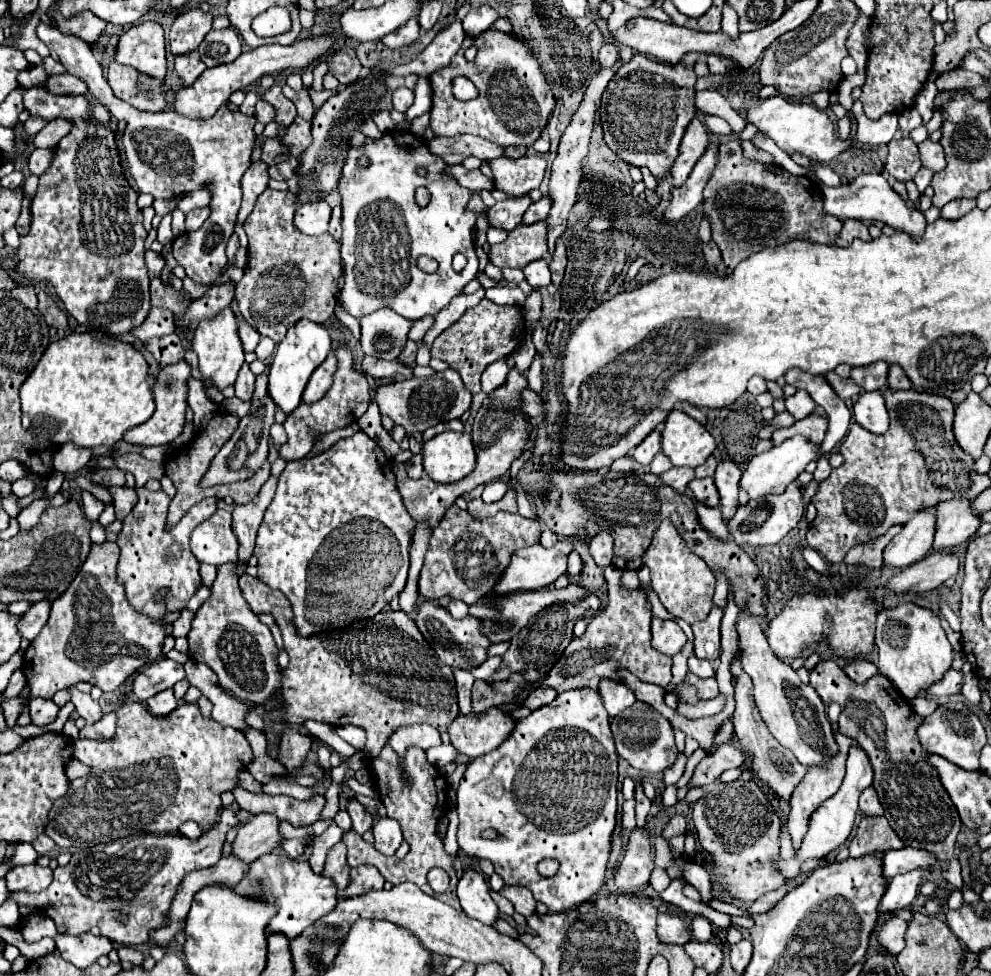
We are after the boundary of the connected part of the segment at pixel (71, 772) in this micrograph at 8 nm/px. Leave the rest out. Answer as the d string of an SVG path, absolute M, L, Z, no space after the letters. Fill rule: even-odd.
M72 759L68 765L66 765L66 773L68 773L68 779L76 779L76 777L84 777L86 773L90 773L90 767L86 767L82 761L78 759Z

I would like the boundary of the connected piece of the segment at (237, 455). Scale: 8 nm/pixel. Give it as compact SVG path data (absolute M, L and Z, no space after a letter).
M268 395L264 399L252 403L252 409L240 421L232 439L228 439L228 443L224 443L224 447L218 451L216 459L212 459L208 471L204 473L204 479L200 479L200 487L236 483L236 481L244 481L244 479L250 479L252 475L256 475L256 471L268 459L268 439L270 439L270 425L274 423L274 411L276 411L276 405Z

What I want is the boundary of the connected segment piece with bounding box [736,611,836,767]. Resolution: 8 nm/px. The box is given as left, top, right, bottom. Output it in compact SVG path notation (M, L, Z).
M748 611L740 613L736 621L736 631L742 651L742 669L754 681L754 701L760 717L764 719L772 735L784 747L788 747L802 765L824 767L828 759L836 755L836 739L826 715L826 705L822 703L812 685L802 683L798 673L772 653L756 617L752 617Z

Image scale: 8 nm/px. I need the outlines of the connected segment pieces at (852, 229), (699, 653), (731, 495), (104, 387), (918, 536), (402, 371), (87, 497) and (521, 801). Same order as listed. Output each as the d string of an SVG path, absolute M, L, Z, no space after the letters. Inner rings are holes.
M848 219L848 221L844 221L842 233L838 235L838 239L836 239L836 245L840 245L840 247L848 247L848 245L850 245L854 239L872 241L872 237L870 237L870 233L868 233L868 227L866 227L862 221Z
M712 607L710 615L692 625L694 631L694 655L702 659L718 659L720 655L720 619L724 609Z
M720 461L714 473L714 481L720 493L720 511L722 517L728 521L736 513L738 505L738 481L740 481L742 469L734 461Z
M70 333L68 337L48 345L38 361L38 367L22 383L22 427L30 431L36 439L52 445L74 443L88 449L112 447L130 427L148 421L154 413L154 399L146 377L148 363L130 343L124 343L116 337L98 341L90 333Z
M934 507L918 513L884 549L884 565L904 569L924 559L934 541Z
M364 357L362 373L372 379L390 379L390 377L412 377L412 369L402 365L400 361L382 361L376 357Z
M82 491L82 507L84 507L84 513L86 513L86 517L94 523L98 517L100 517L100 513L104 511L104 503L100 503L100 499L96 499L92 493L88 493L88 491Z
M572 689L572 691L564 691L564 693L560 693L550 705L546 705L546 707L540 707L540 709L536 709L536 711L532 711L528 717L524 717L522 721L518 721L516 723L516 727L514 727L514 731L512 731L512 735L500 745L500 747L496 747L496 751L490 751L488 755L484 755L484 757L478 757L478 759L474 759L474 761L470 761L468 763L468 769L466 769L466 773L464 773L464 777L462 777L462 781L460 781L460 787L458 787L458 803L456 803L456 811L458 811L458 817L460 817L460 825L458 825L458 843L460 843L460 849L466 853L466 855L470 855L470 857L478 857L478 859L490 859L492 863L494 863L494 871L504 879L504 883L506 885L524 885L524 887L528 887L532 893L534 893L534 897L536 897L536 901L542 901L550 911L554 911L554 913L560 913L560 911L566 911L566 909L570 909L570 907L574 907L574 905L580 905L580 903L586 903L586 901L590 901L596 893L598 893L598 889L602 887L602 883L604 883L604 869L606 869L606 863L608 863L608 853L610 853L610 841L612 841L612 831L614 831L614 825L616 825L616 779L618 779L618 771L616 771L616 759L618 759L618 755L616 755L616 749L614 749L614 739L612 739L612 733L610 733L610 717L608 717L608 711L606 711L606 707L604 707L604 701L602 701L602 697L600 697L600 693L598 691L594 691L594 689L580 689L580 691L576 691L576 689ZM548 731L560 731L560 755L544 755L544 757L528 757L528 751L532 751L532 747L536 747L536 743L540 743L540 739L544 739L544 735L548 735ZM484 829L496 829L498 833L500 833L500 839L498 841L502 841L502 843L498 843L498 841L486 841L486 839L482 839L482 831ZM542 859L556 859L558 863L560 863L560 869L558 869L558 873L554 875L554 877L550 877L550 879L544 879L544 877L540 877L540 873L538 873L538 869L536 869L536 865L538 865L538 861L542 861Z

